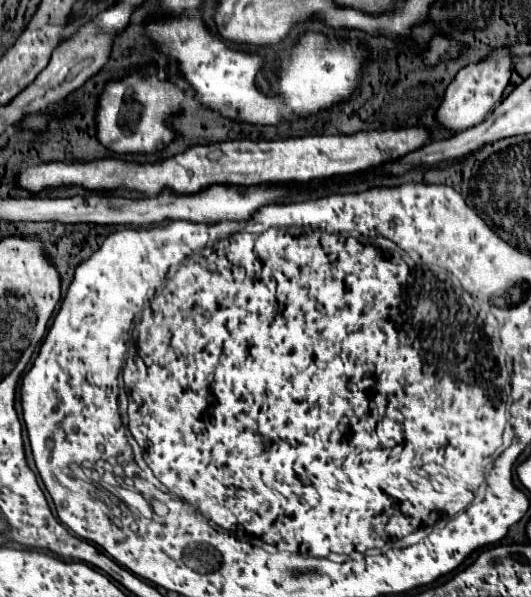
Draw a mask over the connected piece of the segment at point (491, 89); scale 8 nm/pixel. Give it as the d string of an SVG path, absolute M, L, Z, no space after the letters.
M506 49L496 51L494 57L488 61L474 63L474 65L460 69L458 75L454 77L452 85L448 85L444 91L444 99L442 99L436 115L434 115L436 123L442 129L448 129L454 133L482 123L490 115L490 111L494 109L498 99L502 97L502 93L510 81L510 69L512 69L512 61L510 61L510 55Z

